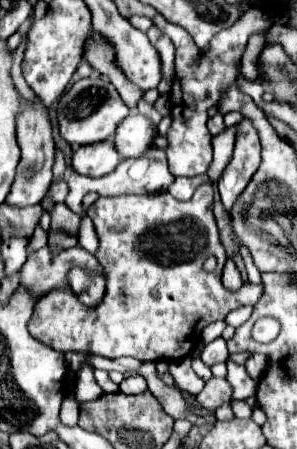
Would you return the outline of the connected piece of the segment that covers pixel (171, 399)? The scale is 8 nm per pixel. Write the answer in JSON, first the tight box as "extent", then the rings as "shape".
{"extent":[128,362,216,426],"shape":[[[152,362],[144,364],[142,368],[138,368],[136,372],[128,372],[128,376],[144,376],[148,380],[148,390],[160,400],[160,404],[164,406],[164,410],[172,416],[172,418],[186,418],[190,420],[194,426],[210,426],[216,422],[216,416],[210,414],[210,416],[196,416],[192,412],[192,408],[188,406],[186,398],[182,396],[182,392],[174,386],[166,386],[160,378],[158,378],[158,372],[156,372],[156,366]]]}

